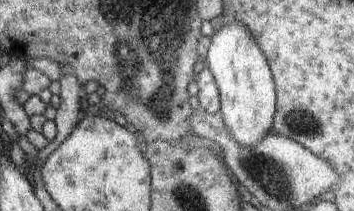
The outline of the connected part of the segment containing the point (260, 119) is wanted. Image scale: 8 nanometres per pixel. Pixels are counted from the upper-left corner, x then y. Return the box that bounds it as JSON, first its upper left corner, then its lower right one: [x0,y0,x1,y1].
[205,22,276,146]

